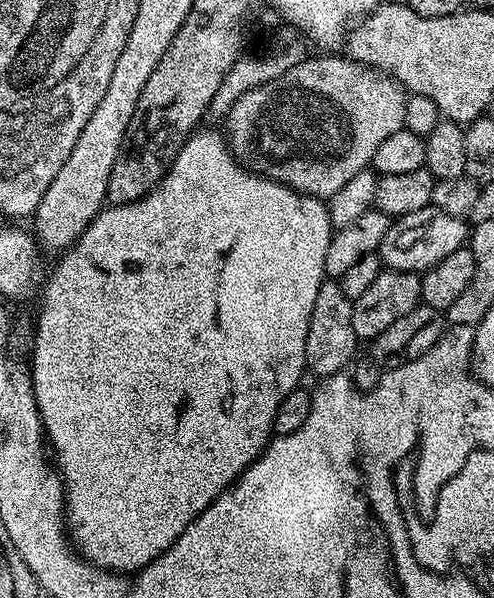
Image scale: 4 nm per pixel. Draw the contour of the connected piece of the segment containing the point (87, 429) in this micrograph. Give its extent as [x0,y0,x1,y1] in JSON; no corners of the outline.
[30,128,334,575]

